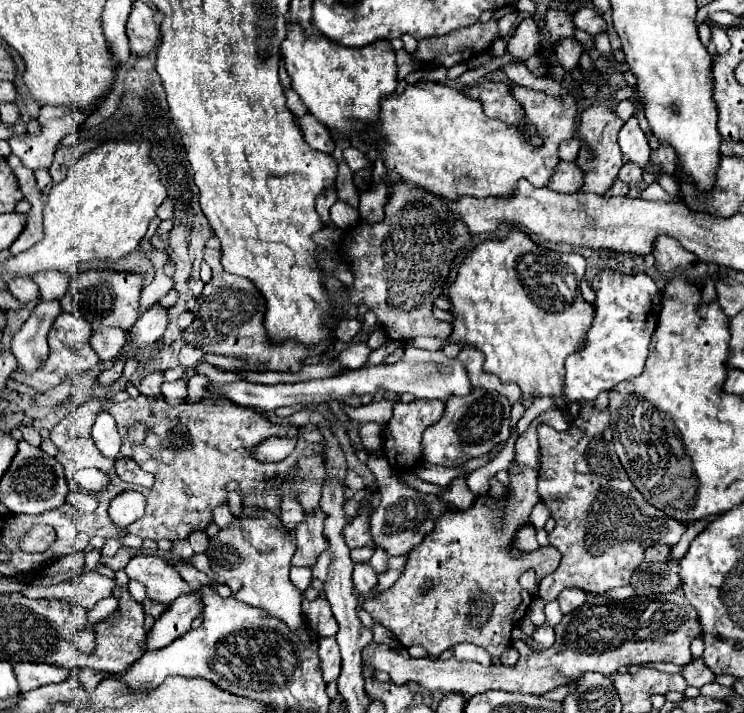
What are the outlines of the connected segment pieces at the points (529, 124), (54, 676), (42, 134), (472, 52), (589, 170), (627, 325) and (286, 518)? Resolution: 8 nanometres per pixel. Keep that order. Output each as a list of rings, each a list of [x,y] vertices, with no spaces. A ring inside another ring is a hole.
[[[438,82],[406,86],[402,94],[392,94],[382,100],[376,128],[384,138],[374,138],[374,142],[382,146],[386,166],[398,174],[398,178],[438,192],[448,200],[460,200],[464,196],[510,198],[522,178],[536,188],[548,186],[560,162],[560,142],[576,136],[578,98],[574,94],[548,96],[546,92],[518,84],[514,84],[510,92],[524,110],[524,126],[510,126],[502,120],[484,116],[482,104],[464,96],[458,88]],[[528,128],[534,128],[544,140],[542,146],[530,144]]]
[[[16,664],[14,674],[18,678],[18,686],[22,692],[28,692],[32,688],[40,688],[52,682],[62,682],[70,676],[70,670],[52,666],[52,664]]]
[[[42,106],[38,124],[40,132],[38,134],[18,134],[12,136],[8,142],[16,156],[26,164],[30,170],[48,170],[50,164],[54,162],[54,150],[56,144],[64,134],[74,132],[78,126],[82,126],[86,120],[84,114],[80,114],[76,108],[52,108],[52,106]]]
[[[492,18],[492,20],[486,22],[486,24],[476,22],[476,24],[472,24],[470,28],[454,30],[454,32],[442,36],[442,38],[426,38],[426,40],[420,40],[416,52],[410,54],[410,52],[406,52],[404,48],[396,52],[396,60],[398,60],[398,78],[408,76],[410,72],[418,70],[422,64],[440,64],[440,66],[442,66],[442,60],[446,60],[446,62],[448,62],[448,68],[450,68],[450,66],[456,66],[456,64],[460,64],[460,62],[466,62],[468,58],[490,50],[492,40],[494,40],[496,36],[498,36],[498,20]]]
[[[592,104],[580,114],[580,124],[578,124],[578,138],[582,140],[580,154],[576,158],[576,164],[586,172],[586,182],[582,186],[582,192],[596,192],[604,194],[612,182],[616,180],[620,168],[622,168],[622,152],[618,146],[618,130],[622,128],[622,120],[614,116],[614,112],[608,106],[602,104]]]
[[[602,270],[600,274],[594,276],[592,280],[592,290],[596,294],[594,300],[594,318],[592,318],[592,326],[586,334],[586,342],[584,346],[574,352],[572,356],[566,358],[566,382],[564,382],[564,394],[568,402],[574,400],[594,400],[600,392],[614,388],[616,384],[638,376],[644,370],[646,358],[648,358],[648,344],[650,344],[650,336],[656,328],[656,314],[652,310],[652,298],[654,294],[658,294],[660,298],[660,288],[656,286],[656,282],[640,272],[640,274],[622,274],[616,270]]]
[[[284,496],[282,498],[281,508],[281,522],[285,529],[293,530],[297,524],[304,520],[304,510],[296,500]]]

